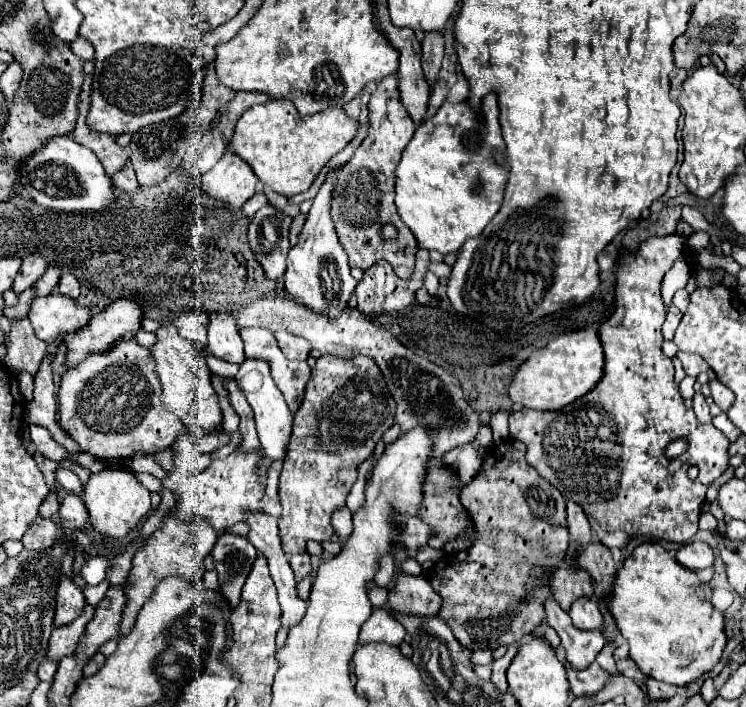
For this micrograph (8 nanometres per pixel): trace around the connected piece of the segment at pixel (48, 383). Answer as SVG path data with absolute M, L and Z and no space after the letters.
M57 337L57 341L47 343L49 357L45 361L41 361L41 369L37 371L35 397L27 405L27 423L37 423L37 425L47 427L59 445L63 445L69 453L79 453L79 447L61 431L61 427L55 421L57 407L55 407L55 385L53 385L53 377L51 377L51 363L53 363L57 347L61 343L63 343L63 337Z

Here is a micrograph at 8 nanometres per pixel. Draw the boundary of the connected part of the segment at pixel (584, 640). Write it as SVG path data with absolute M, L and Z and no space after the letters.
M555 599L545 601L547 623L557 631L561 637L561 647L565 649L565 659L569 661L571 669L585 669L589 667L597 653L605 645L605 637L597 631L581 631L573 625L571 617L557 605Z

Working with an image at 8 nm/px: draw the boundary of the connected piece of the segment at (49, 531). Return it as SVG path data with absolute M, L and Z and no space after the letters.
M37 517L33 525L29 525L27 533L23 535L21 543L25 545L25 549L33 549L33 551L43 551L47 547L51 547L57 539L59 527L53 519L47 517Z

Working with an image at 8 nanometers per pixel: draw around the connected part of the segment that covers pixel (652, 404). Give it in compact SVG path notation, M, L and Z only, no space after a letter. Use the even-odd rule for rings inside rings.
M681 235L649 237L635 253L629 249L621 253L615 273L615 311L599 329L599 341L605 353L605 373L597 387L561 411L551 413L551 417L533 409L521 409L509 417L511 437L525 443L527 461L541 473L541 477L553 483L565 499L573 499L585 509L591 527L607 547L625 547L635 535L689 543L697 533L697 521L709 483L729 467L727 437L713 425L701 423L693 409L685 407L679 387L673 381L673 361L661 351L661 325L667 311L661 303L659 285L663 275L683 255L685 245L687 241ZM677 437L685 437L689 449L677 459L667 459L665 447ZM691 465L699 467L699 477L695 481L687 477Z

